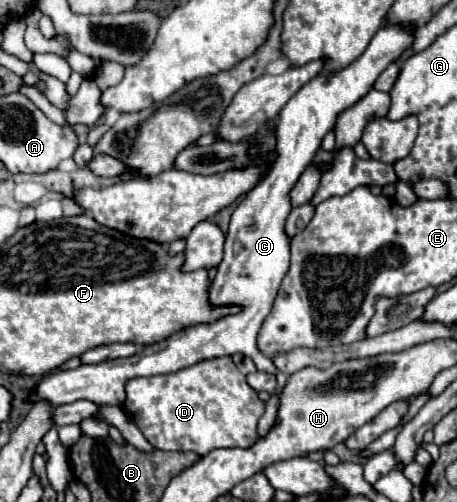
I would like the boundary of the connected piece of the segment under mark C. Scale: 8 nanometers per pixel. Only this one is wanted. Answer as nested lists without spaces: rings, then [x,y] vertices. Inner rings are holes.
[[[385,23],[367,49],[351,61],[347,67],[339,71],[321,71],[315,79],[311,79],[297,95],[289,99],[289,103],[281,109],[277,117],[277,159],[269,167],[267,175],[245,195],[245,199],[237,205],[231,215],[223,261],[217,267],[217,275],[213,279],[213,287],[209,299],[213,305],[243,305],[243,311],[237,315],[223,317],[211,325],[195,325],[175,333],[173,337],[141,347],[137,355],[125,359],[113,359],[99,365],[79,365],[71,371],[57,371],[37,385],[33,401],[47,399],[53,405],[65,405],[79,399],[89,399],[99,405],[123,405],[125,403],[125,383],[135,377],[149,377],[161,373],[181,371],[205,359],[215,359],[223,355],[241,353],[253,359],[259,371],[271,371],[277,375],[277,387],[285,385],[287,375],[281,373],[269,357],[257,351],[255,339],[261,329],[263,319],[273,307],[273,299],[281,285],[281,279],[289,271],[289,243],[291,239],[285,235],[285,219],[293,209],[289,191],[295,187],[301,173],[313,163],[317,149],[321,147],[321,139],[335,129],[337,117],[341,111],[353,107],[363,95],[369,93],[377,77],[387,69],[389,63],[399,61],[399,57],[411,49],[415,39],[415,25],[405,23]]]

